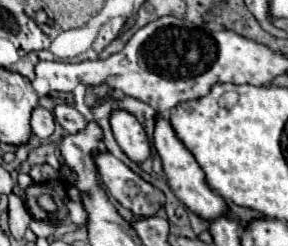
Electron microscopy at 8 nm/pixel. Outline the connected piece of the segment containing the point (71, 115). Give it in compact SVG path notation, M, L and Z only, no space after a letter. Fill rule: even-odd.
M58 104L56 106L56 110L54 110L54 114L56 114L56 120L58 120L58 124L66 130L66 132L70 132L70 134L76 134L76 132L80 132L80 130L84 130L86 128L86 118L84 118L84 114L82 112L78 112L74 106L70 106L70 104Z

